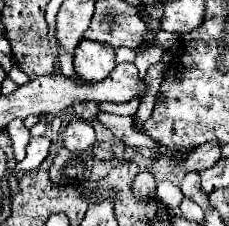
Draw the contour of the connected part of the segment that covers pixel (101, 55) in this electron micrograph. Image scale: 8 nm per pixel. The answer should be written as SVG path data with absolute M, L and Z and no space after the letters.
M82 39L74 53L74 69L84 81L100 81L114 69L114 49Z

